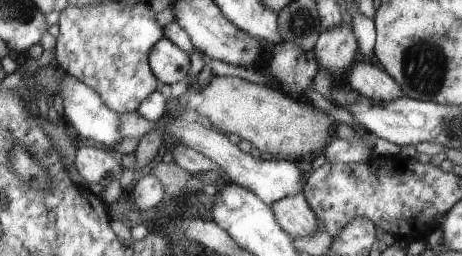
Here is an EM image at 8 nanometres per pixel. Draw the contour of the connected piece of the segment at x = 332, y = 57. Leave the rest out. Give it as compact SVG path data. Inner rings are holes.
M340 23L323 30L313 49L320 69L327 69L335 82L343 82L345 70L359 57L352 24Z

